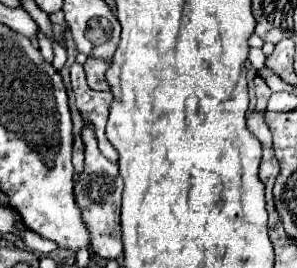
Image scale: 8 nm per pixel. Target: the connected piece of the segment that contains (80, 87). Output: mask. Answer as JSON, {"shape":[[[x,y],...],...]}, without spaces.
{"shape":[[[73,63],[71,67],[71,87],[77,99],[77,109],[83,117],[83,123],[93,125],[98,147],[102,154],[111,161],[117,161],[117,151],[106,137],[105,123],[109,115],[111,105],[111,93],[109,91],[93,91],[89,89],[83,73],[83,65]]]}

